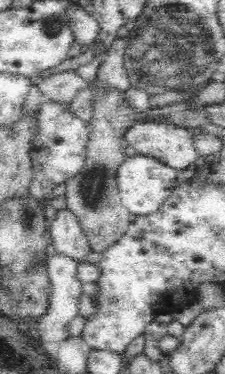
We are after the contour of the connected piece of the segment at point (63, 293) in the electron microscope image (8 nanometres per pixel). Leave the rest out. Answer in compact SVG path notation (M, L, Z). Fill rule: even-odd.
M60 253L47 261L52 294L49 309L37 320L37 329L39 338L52 347L68 337L66 328L76 317L76 302L82 293L82 282L75 277L78 263L76 259Z

